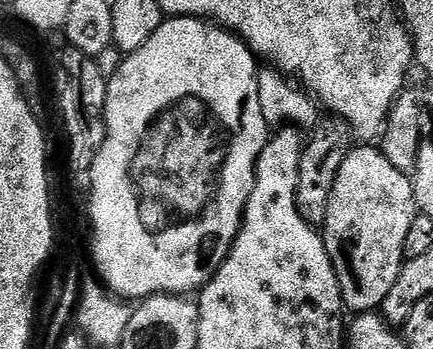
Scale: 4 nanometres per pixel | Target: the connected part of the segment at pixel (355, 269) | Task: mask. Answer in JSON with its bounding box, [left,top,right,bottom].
[322,144,416,312]

